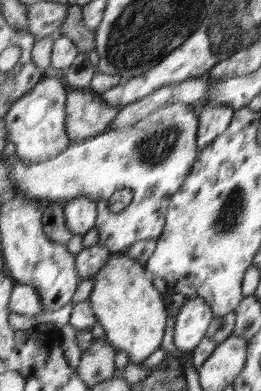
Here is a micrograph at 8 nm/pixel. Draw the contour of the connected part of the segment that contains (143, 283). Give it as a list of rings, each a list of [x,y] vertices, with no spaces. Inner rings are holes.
[[[110,253],[106,264],[94,276],[94,288],[88,301],[94,310],[97,322],[106,332],[106,339],[115,349],[129,355],[129,362],[140,364],[148,355],[160,349],[166,329],[166,311],[162,295],[152,285],[153,275],[146,273],[140,261],[132,260],[126,253]]]

